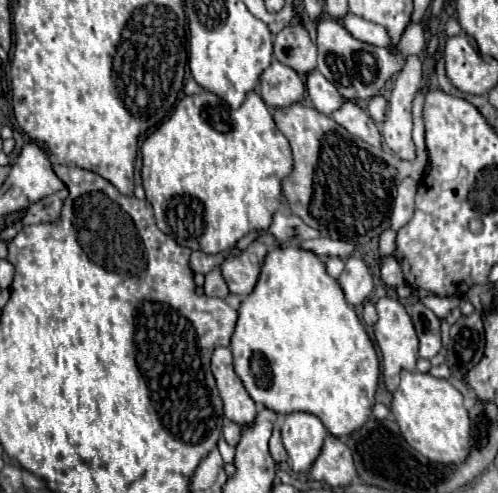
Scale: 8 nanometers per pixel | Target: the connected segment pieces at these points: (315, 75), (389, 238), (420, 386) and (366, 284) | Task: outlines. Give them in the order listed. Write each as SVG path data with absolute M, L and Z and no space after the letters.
M318 70L308 72L306 90L308 90L308 96L310 96L314 108L322 114L332 114L342 104L342 96L334 88L334 84L330 84Z
M384 230L380 236L380 246L378 246L378 256L392 256L394 252L394 240L396 240L396 232L394 230Z
M402 372L398 390L392 394L392 414L404 440L432 462L460 466L470 454L470 418L462 394L448 382L420 372Z
M348 258L346 260L346 268L342 272L342 276L338 278L346 300L352 306L358 306L364 302L364 298L372 292L374 284L372 284L372 274L366 266L366 262L362 258Z

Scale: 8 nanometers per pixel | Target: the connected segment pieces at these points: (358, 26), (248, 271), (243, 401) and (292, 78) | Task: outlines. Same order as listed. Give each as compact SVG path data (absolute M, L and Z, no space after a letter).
M346 14L346 16L342 18L342 24L346 26L346 30L348 30L354 38L358 38L358 40L362 40L362 42L368 42L368 44L374 44L374 46L386 46L386 48L392 44L390 34L388 34L386 28L382 28L382 26L378 26L378 24L374 24L374 22L368 22L368 20L360 18L360 16Z
M252 242L246 250L242 250L238 256L230 256L222 262L220 270L222 270L222 276L228 284L228 290L232 294L238 294L238 296L246 296L252 292L256 280L258 280L258 272L260 272L260 266L258 266L258 256L260 256L260 264L266 256L268 248L266 244L262 242Z
M218 346L212 356L212 374L224 402L224 416L236 424L250 424L256 416L256 402L246 392L242 380L234 372L232 354L228 348Z
M274 58L270 68L266 68L260 76L258 94L272 108L286 108L302 100L304 84L302 84L302 78L290 66Z

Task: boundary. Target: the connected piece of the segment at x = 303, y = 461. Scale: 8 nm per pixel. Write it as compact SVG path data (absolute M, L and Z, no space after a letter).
M292 412L282 420L282 442L290 456L294 472L308 472L316 456L320 454L326 428L322 420L308 412Z

